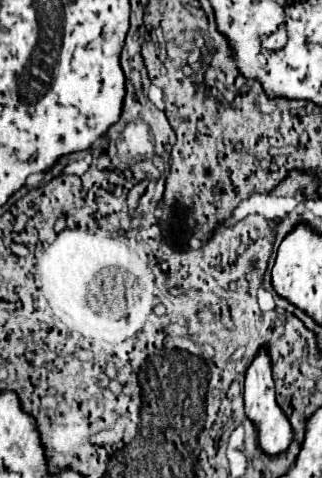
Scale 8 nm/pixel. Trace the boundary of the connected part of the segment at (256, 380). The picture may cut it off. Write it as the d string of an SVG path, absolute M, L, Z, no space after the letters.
M261 349L257 353L257 357L253 359L253 363L249 365L249 369L245 373L245 413L247 413L247 419L257 429L257 443L265 455L281 455L289 449L289 445L293 441L293 427L291 427L287 415L281 411L281 407L275 401L271 361L269 361L269 355L265 349Z

